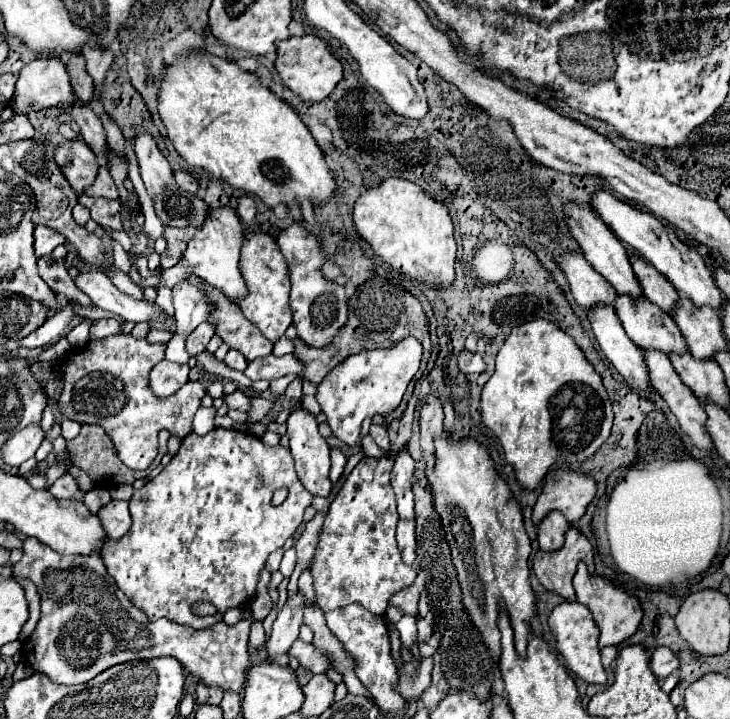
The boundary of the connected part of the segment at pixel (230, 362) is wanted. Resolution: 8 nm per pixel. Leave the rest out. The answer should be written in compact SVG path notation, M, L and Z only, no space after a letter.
M229 350L223 362L225 362L227 366L231 366L233 370L241 370L241 372L243 372L243 370L247 368L247 364L249 364L249 362L245 360L245 356L241 356L237 350Z

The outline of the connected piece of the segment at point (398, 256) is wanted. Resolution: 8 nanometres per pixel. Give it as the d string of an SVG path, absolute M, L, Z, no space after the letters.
M401 178L383 180L379 188L369 188L357 198L353 220L361 238L393 270L437 290L453 286L457 246L451 216L441 202L433 200L417 184Z

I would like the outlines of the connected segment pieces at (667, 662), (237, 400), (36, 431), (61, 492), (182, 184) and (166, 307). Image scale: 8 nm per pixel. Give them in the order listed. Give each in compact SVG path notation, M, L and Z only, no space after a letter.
M657 648L657 650L651 654L649 668L653 670L653 674L655 674L659 680L665 678L665 676L669 676L677 666L679 666L679 660L677 660L677 656L675 656L669 648Z
M237 390L237 392L233 392L233 394L225 394L225 396L223 396L223 402L225 402L229 408L241 410L241 412L249 410L249 398L247 398L241 390Z
M39 424L25 426L21 432L17 432L11 440L5 442L5 448L3 448L5 462L11 466L23 464L27 458L31 458L37 452L43 438L45 438L45 432L41 430Z
M67 474L67 476L61 476L61 478L57 478L53 484L51 484L51 488L49 488L49 492L57 498L57 500L65 500L65 498L75 498L75 500L83 500L83 490L79 490L79 486L77 486L77 482Z
M177 170L175 172L175 182L177 182L177 186L179 188L183 188L185 192L191 192L191 194L195 194L197 192L197 180L189 174L189 172L183 172L183 170Z
M161 287L157 289L157 298L155 303L160 306L168 315L174 315L174 307L172 303L172 289Z

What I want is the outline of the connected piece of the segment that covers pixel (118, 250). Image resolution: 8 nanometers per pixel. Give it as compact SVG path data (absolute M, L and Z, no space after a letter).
M111 242L111 246L113 246L113 258L115 258L115 266L121 270L121 272L125 272L125 274L129 274L131 272L131 260L129 260L129 252L125 252L123 248L121 248L121 244L119 242Z

